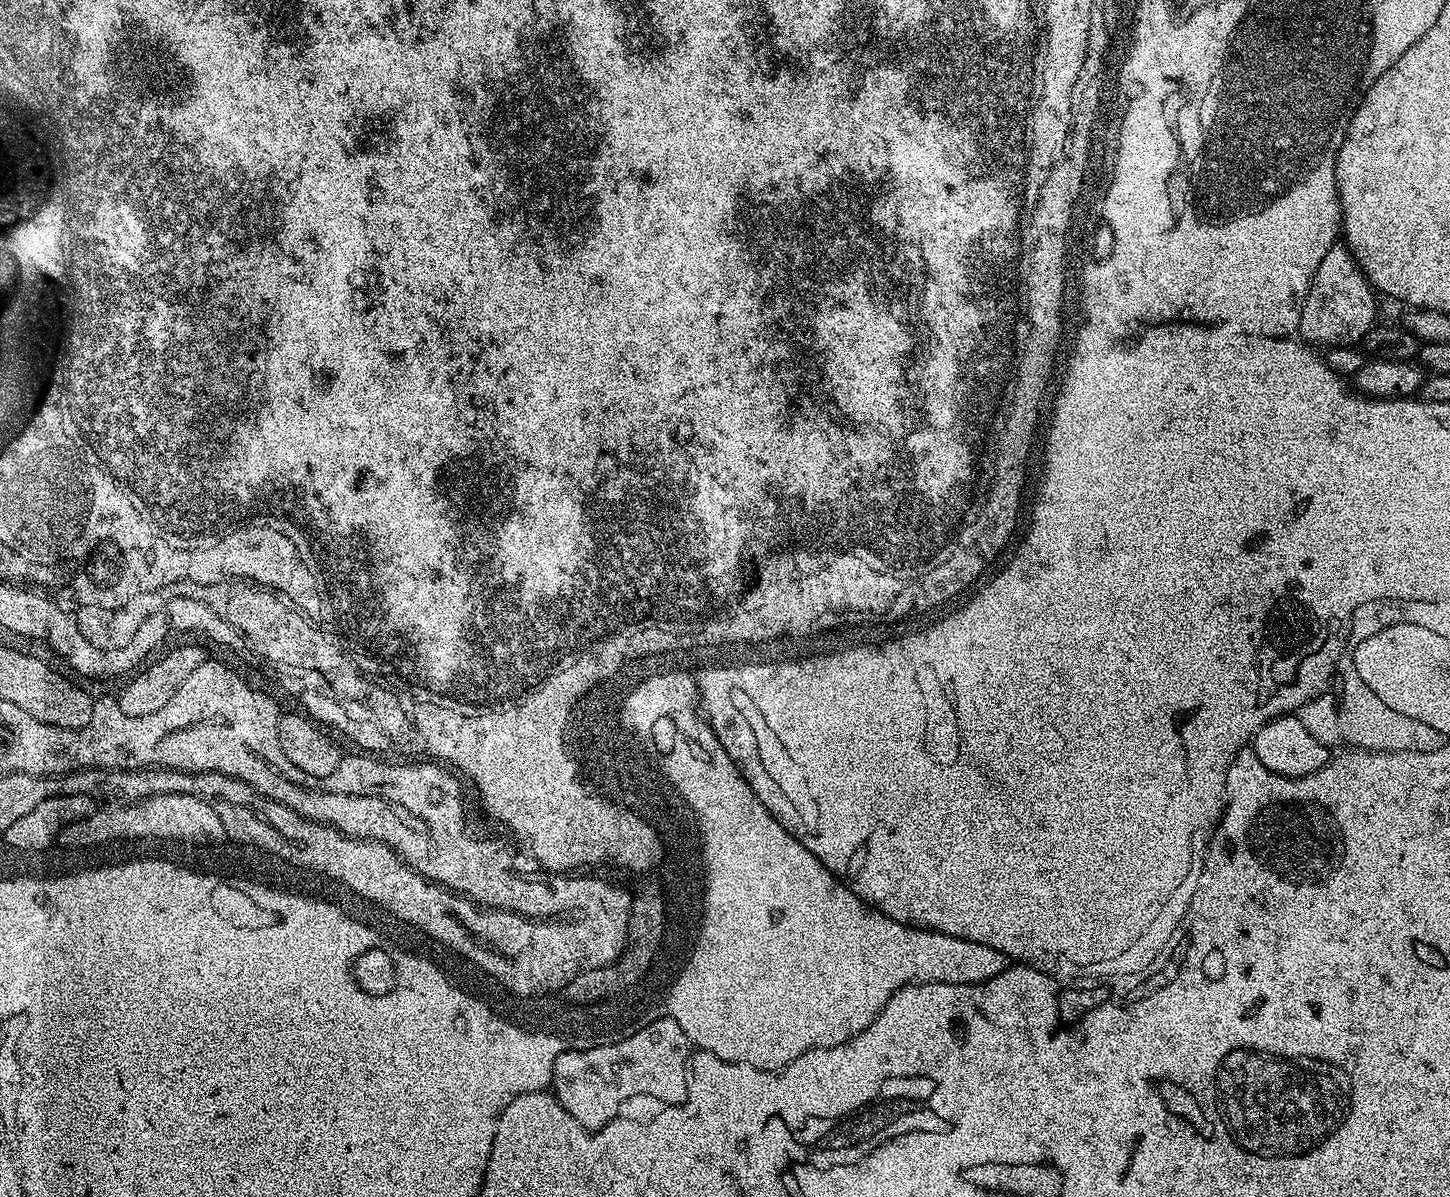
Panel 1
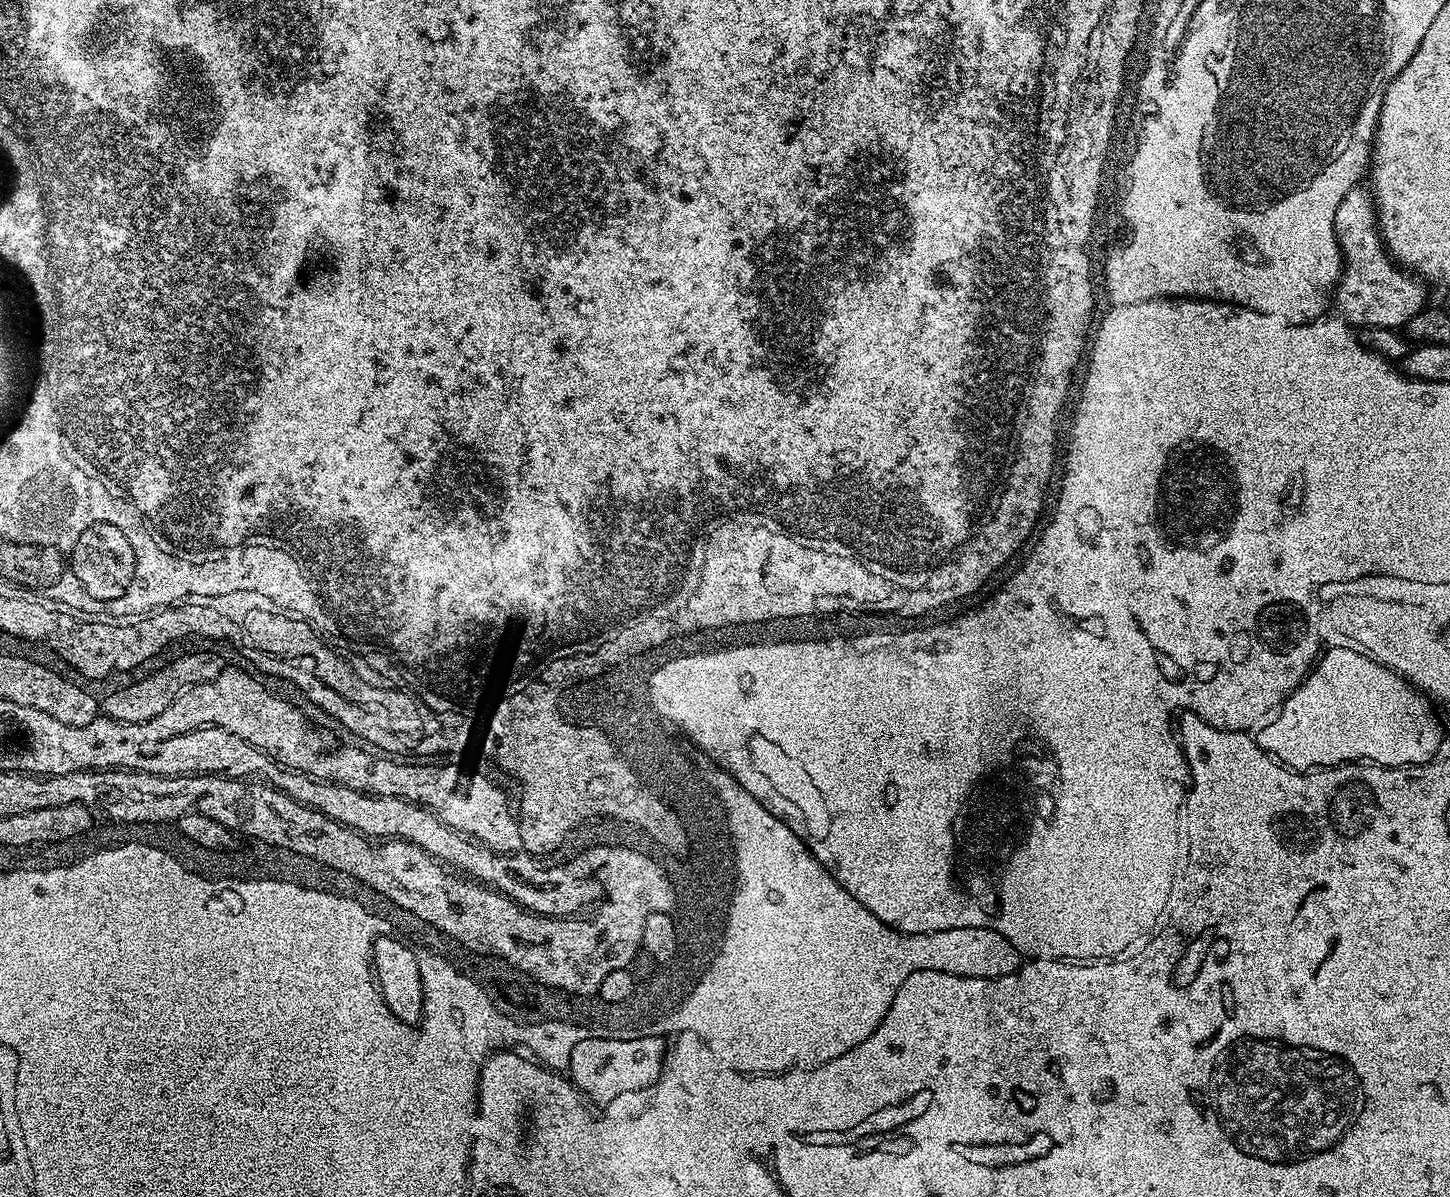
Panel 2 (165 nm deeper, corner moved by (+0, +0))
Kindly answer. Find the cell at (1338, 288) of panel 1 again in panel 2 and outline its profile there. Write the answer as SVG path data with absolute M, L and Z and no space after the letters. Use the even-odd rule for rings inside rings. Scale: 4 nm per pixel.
M1359 187L1351 188L1338 202L1338 211L1334 214L1334 228L1336 237L1340 243L1340 250L1344 258L1344 271L1340 274L1340 282L1334 289L1334 304L1341 317L1353 326L1363 326L1364 328L1395 328L1403 329L1414 314L1418 314L1429 303L1428 292L1425 281L1421 277L1403 269L1391 256L1388 255L1387 248L1384 247L1384 240L1380 237L1378 227L1378 213L1373 197L1367 191L1360 192Z

